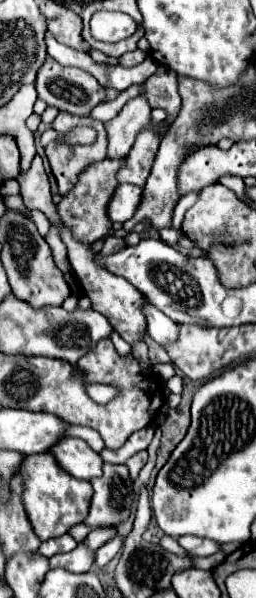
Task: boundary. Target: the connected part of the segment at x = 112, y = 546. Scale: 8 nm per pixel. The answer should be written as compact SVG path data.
M115 536L113 540L109 540L107 544L103 544L99 550L97 550L97 556L95 556L95 566L99 566L99 568L103 568L119 550L121 550L121 546L123 546L123 536Z

